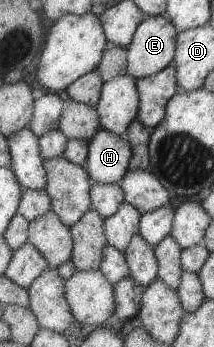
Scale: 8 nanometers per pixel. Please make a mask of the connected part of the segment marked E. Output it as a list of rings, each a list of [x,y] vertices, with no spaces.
[[[166,16],[144,21],[127,48],[127,69],[137,81],[148,78],[171,66],[177,53],[179,32]]]

